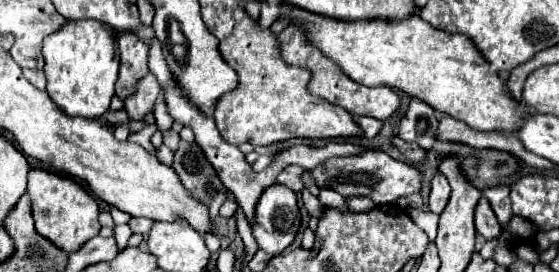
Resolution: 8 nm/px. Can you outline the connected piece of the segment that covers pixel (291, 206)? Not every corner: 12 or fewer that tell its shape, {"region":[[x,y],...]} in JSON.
{"region":[[268,187],[256,205],[254,237],[280,255],[300,229],[296,193]]}

